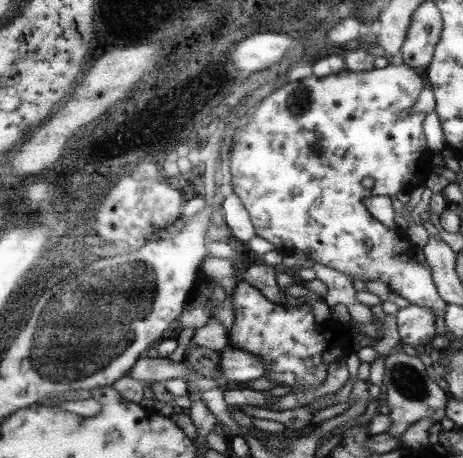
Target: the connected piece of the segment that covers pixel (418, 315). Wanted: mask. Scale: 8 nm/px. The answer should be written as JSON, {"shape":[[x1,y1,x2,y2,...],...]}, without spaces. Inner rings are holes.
{"shape":[[425,306,399,308,395,320,400,344,423,347,435,337,435,316]]}

